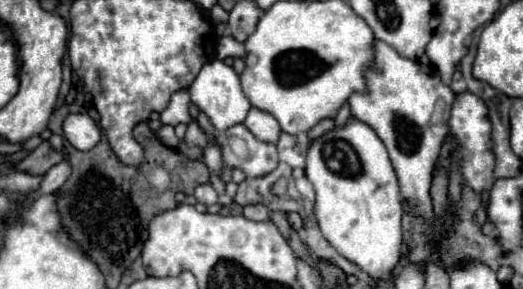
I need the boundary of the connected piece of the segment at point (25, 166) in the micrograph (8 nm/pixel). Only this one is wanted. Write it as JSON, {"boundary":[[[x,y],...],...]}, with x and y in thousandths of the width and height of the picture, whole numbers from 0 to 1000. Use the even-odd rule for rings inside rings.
{"boundary":[[[82,488],[63,529],[55,529],[40,564],[33,564],[33,592],[55,599],[55,606],[86,606],[101,571],[117,564],[120,536],[101,522],[94,509],[94,488]]]}

